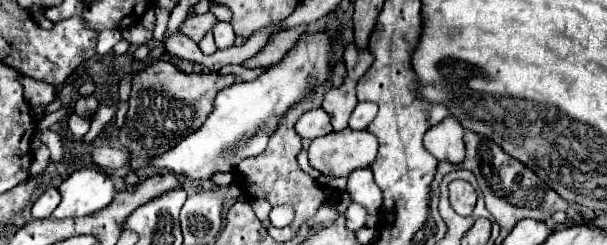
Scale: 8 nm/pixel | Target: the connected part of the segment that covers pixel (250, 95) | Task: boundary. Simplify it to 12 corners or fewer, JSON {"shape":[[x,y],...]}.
{"shape":[[302,35],[264,75],[222,89],[206,123],[148,165],[188,179],[266,149],[330,77],[332,39]]}

